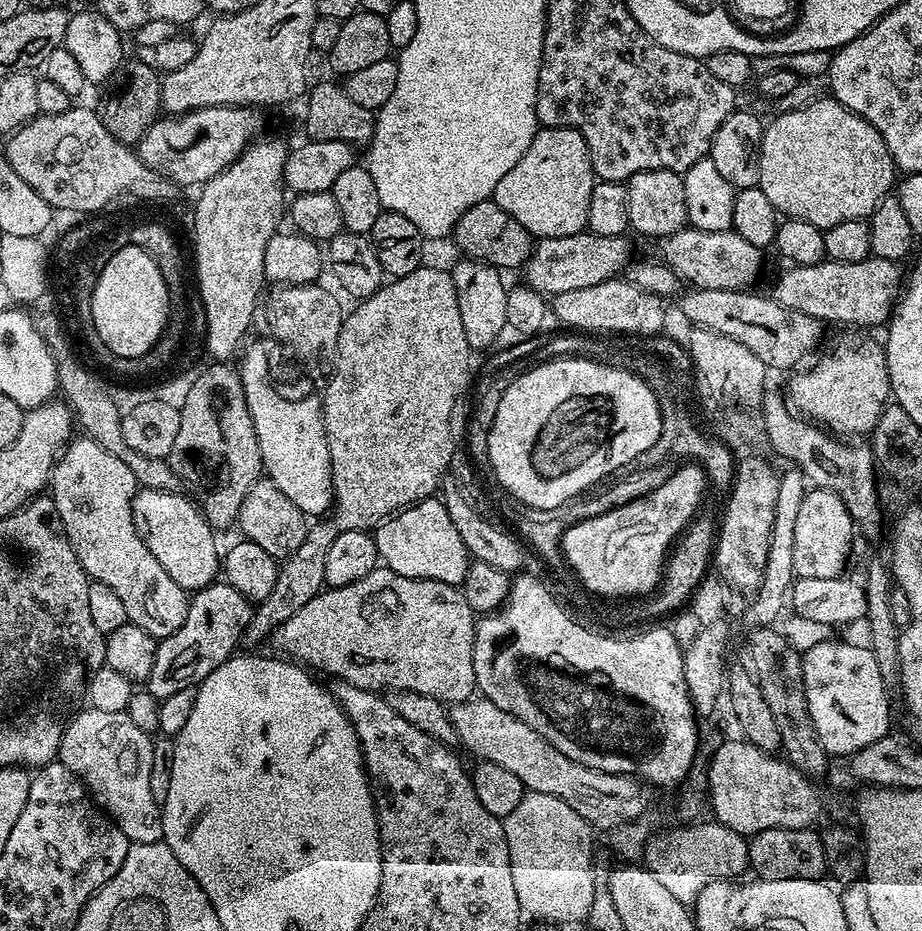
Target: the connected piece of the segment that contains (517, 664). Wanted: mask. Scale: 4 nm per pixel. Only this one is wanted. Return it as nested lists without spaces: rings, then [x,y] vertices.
[[[520,574],[511,581],[506,606],[484,615],[476,622],[476,633],[474,634],[474,678],[479,695],[483,699],[494,702],[502,711],[509,712],[511,716],[517,716],[526,726],[530,726],[550,746],[562,750],[566,758],[578,762],[582,766],[590,766],[599,772],[618,772],[625,776],[639,778],[649,785],[657,784],[660,788],[675,789],[687,778],[688,766],[695,756],[697,744],[697,718],[694,715],[692,700],[686,690],[686,678],[684,677],[683,660],[685,649],[674,638],[671,627],[652,628],[649,632],[641,631],[632,640],[632,644],[612,644],[612,640],[600,640],[600,636],[588,636],[588,632],[576,628],[568,615],[562,615],[562,606],[548,600],[551,592],[547,589],[544,580],[535,580],[532,576]]]

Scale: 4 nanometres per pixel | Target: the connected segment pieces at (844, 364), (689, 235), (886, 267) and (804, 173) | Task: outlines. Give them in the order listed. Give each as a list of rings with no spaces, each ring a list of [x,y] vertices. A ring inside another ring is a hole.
[[[860,330],[845,332],[848,332],[845,336],[837,338],[833,352],[815,357],[813,368],[805,367],[789,375],[793,376],[788,380],[786,400],[801,417],[811,418],[841,437],[864,438],[871,433],[890,400],[888,363],[879,339]],[[848,372],[868,372],[868,376],[848,376]]]
[[[685,226],[680,232],[663,237],[659,241],[659,259],[680,276],[683,283],[697,288],[718,290],[748,290],[753,287],[756,275],[764,264],[765,253],[758,246],[750,246],[742,234],[731,230],[726,232],[703,232],[691,226]]]
[[[869,256],[868,259],[863,260],[862,262],[838,262],[837,260],[823,259],[819,264],[814,266],[802,266],[801,264],[794,264],[788,267],[785,267],[785,272],[781,274],[780,277],[776,280],[776,285],[770,289],[770,295],[772,299],[776,300],[782,306],[786,306],[790,310],[798,310],[802,314],[810,314],[810,318],[819,320],[821,322],[827,322],[829,325],[832,324],[848,324],[844,326],[855,326],[860,330],[872,330],[872,327],[875,324],[883,325],[885,321],[891,317],[892,310],[896,306],[897,300],[900,298],[900,293],[902,291],[902,272],[900,276],[900,267],[901,265],[894,260],[887,260],[886,258],[878,258],[877,256]]]
[[[831,98],[782,113],[765,127],[760,143],[758,187],[762,194],[770,198],[777,213],[805,220],[822,230],[838,226],[838,222],[871,217],[881,200],[893,191],[897,176],[882,134]]]

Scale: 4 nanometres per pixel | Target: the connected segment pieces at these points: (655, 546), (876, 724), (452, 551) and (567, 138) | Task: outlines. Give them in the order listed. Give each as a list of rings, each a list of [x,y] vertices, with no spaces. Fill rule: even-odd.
[[[684,462],[648,496],[586,518],[586,524],[572,529],[567,538],[568,555],[584,580],[600,592],[633,592],[638,598],[643,597],[644,592],[655,593],[674,541],[700,512],[704,482],[706,473],[700,465]]]
[[[836,639],[818,642],[818,646],[803,653],[805,694],[820,744],[829,757],[848,758],[889,735],[888,692],[871,647],[863,643],[843,644]]]
[[[443,499],[419,500],[408,508],[401,508],[375,529],[376,555],[383,567],[394,570],[406,578],[437,580],[447,584],[463,585],[470,557],[458,535],[454,522],[446,510]]]
[[[541,127],[514,170],[498,182],[491,199],[533,237],[569,236],[587,229],[590,194],[597,182],[582,134],[572,128]]]

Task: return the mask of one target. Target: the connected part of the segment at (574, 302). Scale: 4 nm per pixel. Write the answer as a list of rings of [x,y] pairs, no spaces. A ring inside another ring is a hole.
[[[612,277],[596,286],[568,290],[551,297],[550,310],[564,324],[574,330],[604,330],[608,334],[654,336],[663,330],[666,320],[663,299],[640,288],[623,277]]]

